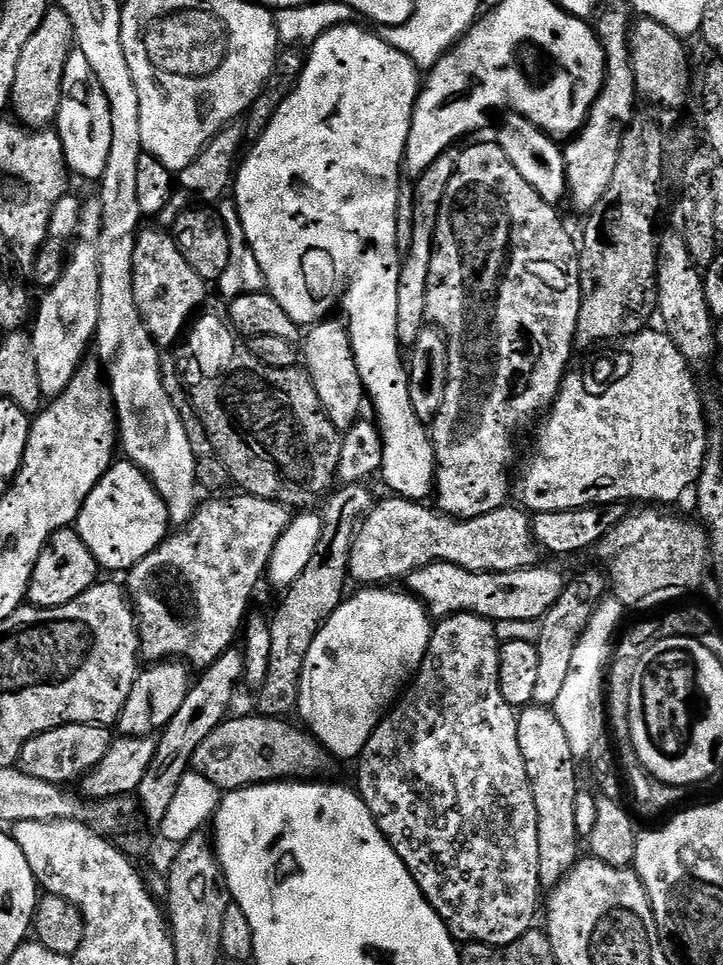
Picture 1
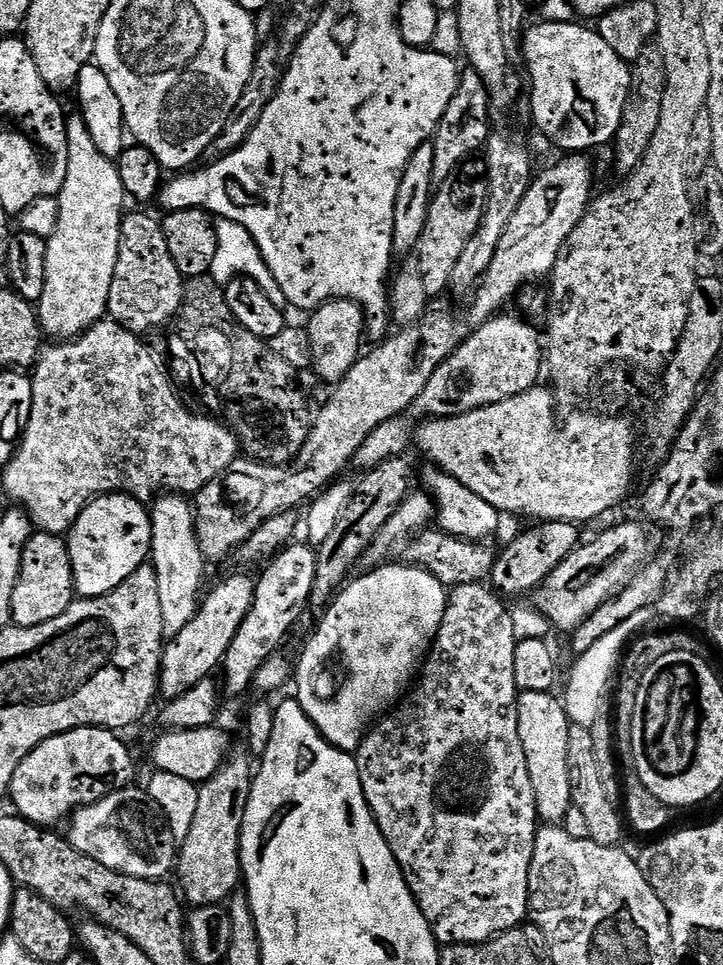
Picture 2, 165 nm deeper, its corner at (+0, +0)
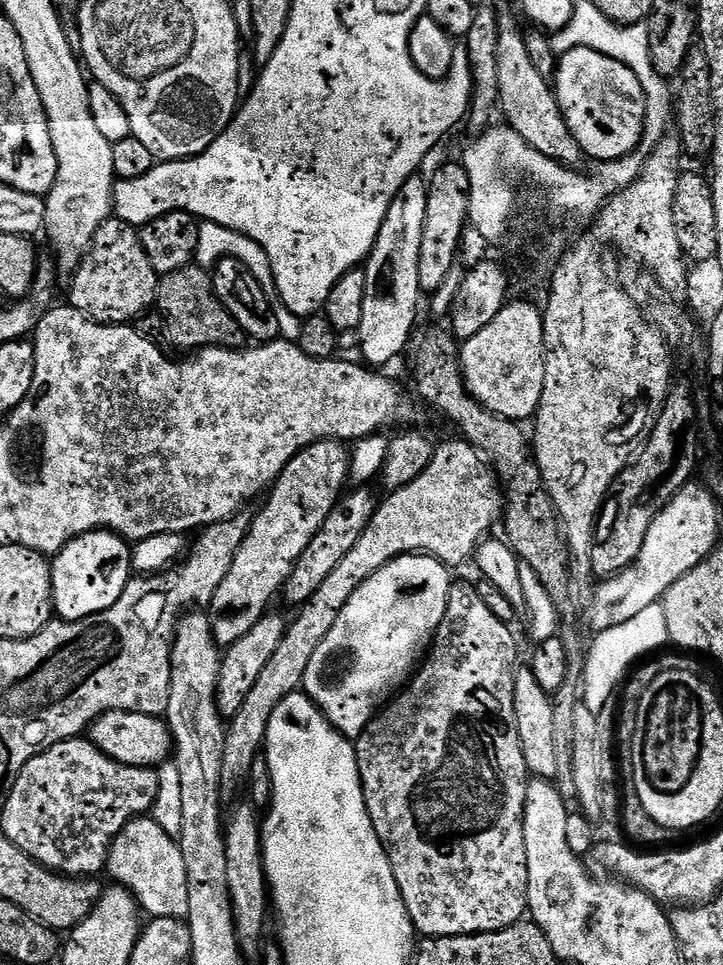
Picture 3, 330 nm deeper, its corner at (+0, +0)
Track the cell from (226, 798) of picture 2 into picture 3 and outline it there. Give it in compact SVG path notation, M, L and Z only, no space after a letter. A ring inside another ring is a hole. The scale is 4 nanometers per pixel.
M463 438L448 440L437 447L434 458L414 482L402 486L396 492L388 492L377 503L376 512L370 518L362 538L354 542L354 547L346 553L346 558L334 566L333 572L325 578L322 586L310 594L310 598L299 605L296 617L291 617L274 658L266 662L258 682L246 694L246 702L238 709L238 714L230 717L224 733L222 750L221 793L225 797L236 792L236 780L247 781L250 766L254 758L261 755L268 739L270 714L290 693L297 691L304 683L306 666L314 658L314 650L330 634L342 606L369 580L382 566L386 566L399 556L412 553L427 554L447 566L471 561L475 557L480 541L489 535L492 527L497 527L502 516L505 499L498 483L498 477L492 471L487 460Z

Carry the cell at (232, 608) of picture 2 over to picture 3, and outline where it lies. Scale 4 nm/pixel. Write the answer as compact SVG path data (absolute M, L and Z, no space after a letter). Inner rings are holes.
M334 439L319 440L304 448L280 471L280 479L267 493L264 509L251 517L246 538L234 554L230 574L222 578L222 586L218 586L212 599L210 619L217 644L227 646L238 642L266 615L268 603L275 596L277 599L302 550L310 546L310 538L330 518L330 510L340 501L349 480L349 445Z

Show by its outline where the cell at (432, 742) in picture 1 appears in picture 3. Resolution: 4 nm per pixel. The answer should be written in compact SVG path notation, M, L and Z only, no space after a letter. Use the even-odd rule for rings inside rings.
M453 583L446 602L445 617L442 618L441 624L436 629L430 651L427 653L422 667L407 681L403 691L389 700L376 713L376 717L368 723L366 730L354 740L366 810L370 814L374 830L386 850L388 861L394 870L394 882L398 882L398 890L402 894L402 902L410 914L412 925L424 938L469 936L479 932L502 930L506 926L525 919L528 912L524 807L526 806L526 790L530 773L526 766L526 758L522 754L522 742L518 742L518 726L514 722L514 678L518 661L516 661L516 636L512 631L513 629L509 625L494 618L490 606L486 606L486 602L482 602L482 594L475 583Z

